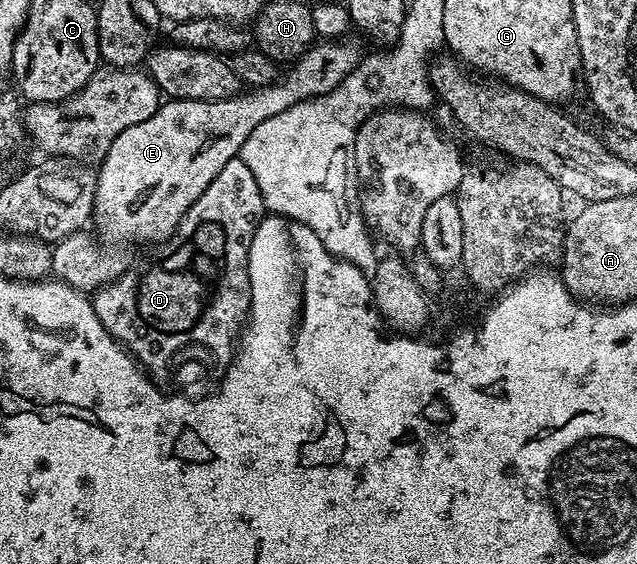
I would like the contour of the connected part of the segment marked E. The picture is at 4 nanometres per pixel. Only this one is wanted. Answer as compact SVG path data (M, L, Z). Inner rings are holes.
M349 40L318 41L310 46L307 53L292 63L290 70L293 71L290 74L286 73L272 86L253 88L234 98L226 98L223 102L182 98L165 100L155 112L155 116L143 120L143 124L131 124L131 128L119 132L119 136L115 136L104 151L105 159L97 170L97 191L91 219L92 225L94 227L97 225L96 233L113 244L129 244L125 242L164 244L176 232L177 225L181 223L191 204L195 204L195 200L199 200L199 196L207 192L211 180L215 180L215 176L223 172L223 164L240 155L247 136L251 136L251 132L255 132L255 128L259 128L263 120L283 113L296 102L316 98L318 94L326 94L339 86L344 86L347 76L363 57L363 50L355 43L345 41Z

